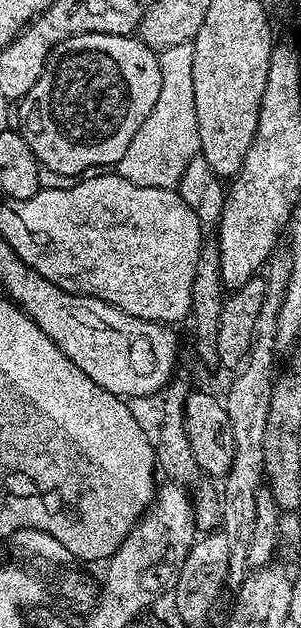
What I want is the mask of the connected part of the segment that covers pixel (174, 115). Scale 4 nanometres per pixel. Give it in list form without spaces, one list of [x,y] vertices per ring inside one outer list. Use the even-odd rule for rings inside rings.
[[[193,43],[175,44],[171,48],[160,51],[157,59],[159,60],[159,74],[161,76],[159,100],[155,104],[151,116],[147,116],[147,120],[143,120],[143,128],[139,128],[139,132],[135,132],[135,140],[131,140],[131,145],[128,146],[120,165],[123,167],[125,178],[135,184],[147,188],[171,190],[178,185],[184,170],[198,157],[201,148],[197,117],[195,116],[195,84],[193,82],[195,52],[193,51]]]

